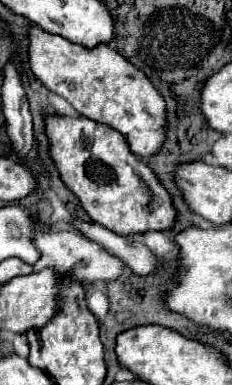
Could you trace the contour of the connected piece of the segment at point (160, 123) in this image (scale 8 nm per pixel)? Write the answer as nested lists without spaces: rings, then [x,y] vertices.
[[[35,25],[27,27],[27,39],[29,67],[49,91],[67,99],[83,117],[117,129],[137,157],[149,157],[161,147],[161,129],[165,127],[165,101],[153,83],[125,57],[121,57],[109,45],[87,49]]]

